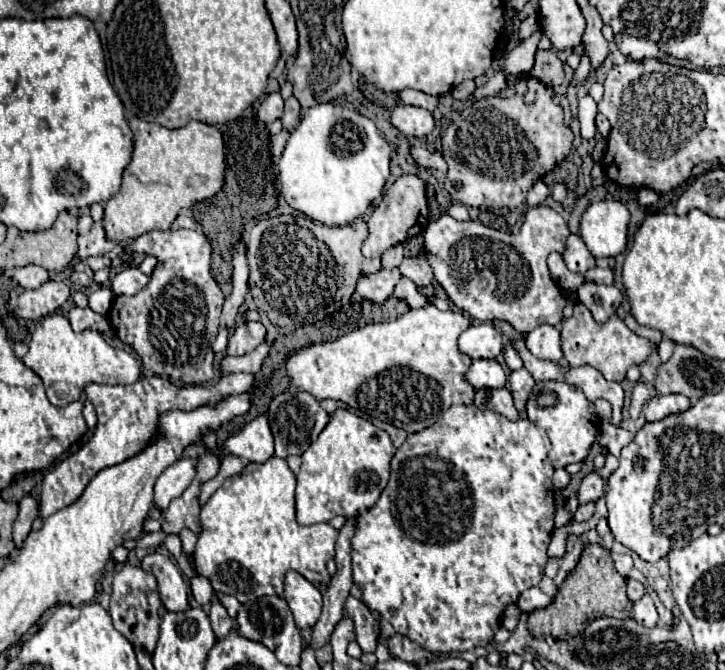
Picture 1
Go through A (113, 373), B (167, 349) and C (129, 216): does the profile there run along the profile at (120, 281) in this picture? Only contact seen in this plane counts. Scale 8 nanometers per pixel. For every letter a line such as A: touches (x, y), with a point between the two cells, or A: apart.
A: apart
B: touches (138, 292)
C: apart

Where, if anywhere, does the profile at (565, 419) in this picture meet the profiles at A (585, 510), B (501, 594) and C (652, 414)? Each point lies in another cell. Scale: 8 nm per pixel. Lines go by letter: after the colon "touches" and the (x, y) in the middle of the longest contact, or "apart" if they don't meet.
A: apart
B: touches (547, 436)
C: apart

